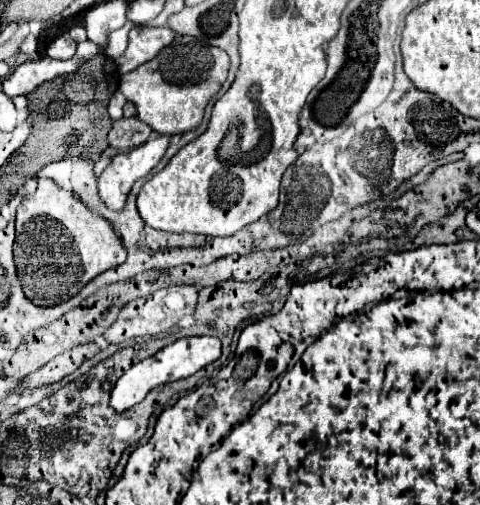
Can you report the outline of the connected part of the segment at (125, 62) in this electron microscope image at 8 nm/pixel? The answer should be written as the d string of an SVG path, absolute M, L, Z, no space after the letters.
M132 27L128 49L120 59L116 59L118 72L125 74L152 61L166 45L172 43L172 39L174 31L170 27Z

